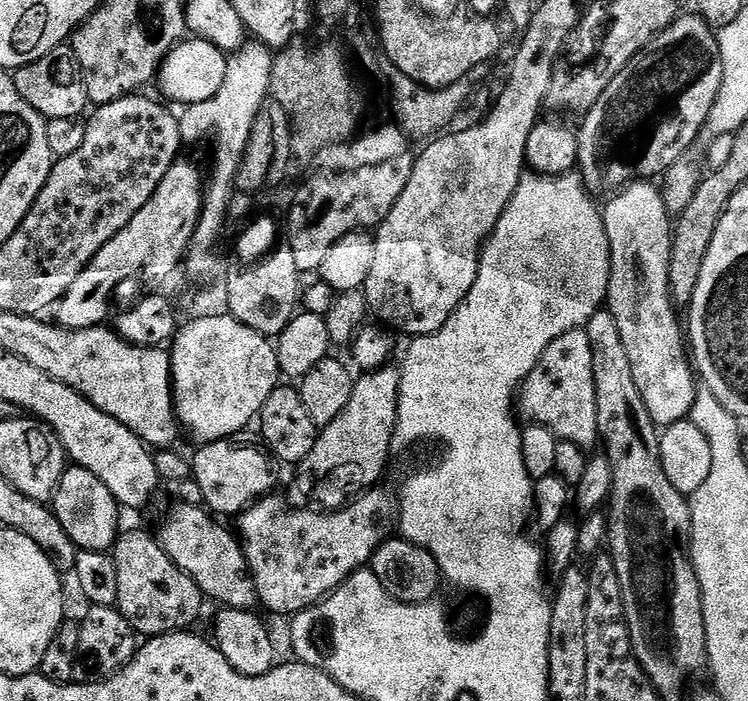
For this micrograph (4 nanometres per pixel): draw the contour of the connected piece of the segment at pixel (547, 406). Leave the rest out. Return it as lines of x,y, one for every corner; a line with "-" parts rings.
584,328
570,330
546,346
542,358
538,358
534,370
530,370
518,389
518,412
521,417
525,416
525,421
549,428
559,441
574,442
585,450
592,450
598,444
594,357

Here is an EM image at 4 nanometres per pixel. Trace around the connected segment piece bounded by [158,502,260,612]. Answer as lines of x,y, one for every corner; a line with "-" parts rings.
174,503
168,521
160,528
158,539
162,550
178,570
182,570
198,586
201,597
217,600
217,605
253,611
260,604
244,557
244,546
235,535
223,528
221,521
207,508

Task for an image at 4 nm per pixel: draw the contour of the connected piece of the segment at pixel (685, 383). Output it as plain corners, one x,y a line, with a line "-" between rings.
632,182
621,187
619,192
620,196
613,195
607,201
609,204
602,208
604,229
612,254
606,310
614,314
614,322
618,322
618,331
622,334
622,342
626,345
626,354
630,358
630,370
634,370
634,386
638,386
638,394
642,394
646,410
650,410
652,423
667,426
691,417
698,391
698,380
686,355
686,332
682,327
681,317
680,320
676,317
678,309
672,303
670,294
670,250
674,220
669,213
663,191
655,183

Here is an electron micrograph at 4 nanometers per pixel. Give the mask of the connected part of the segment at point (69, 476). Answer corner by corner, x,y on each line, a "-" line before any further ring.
65,467
56,487
56,495
50,501
50,507
56,513
58,522
62,522
62,530
70,534
70,542
74,542
79,551
108,552
122,531
121,505
117,504
114,494
106,490
106,485
98,482
98,478
94,478
94,474
84,468

